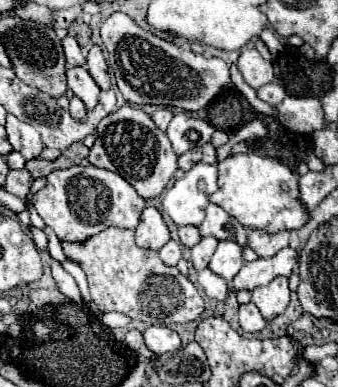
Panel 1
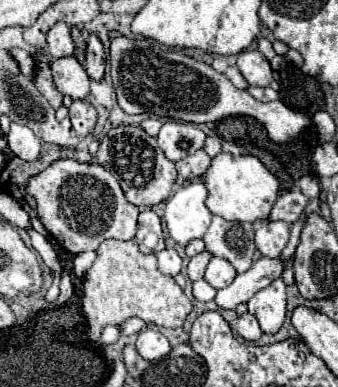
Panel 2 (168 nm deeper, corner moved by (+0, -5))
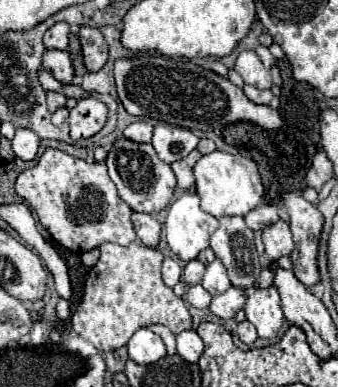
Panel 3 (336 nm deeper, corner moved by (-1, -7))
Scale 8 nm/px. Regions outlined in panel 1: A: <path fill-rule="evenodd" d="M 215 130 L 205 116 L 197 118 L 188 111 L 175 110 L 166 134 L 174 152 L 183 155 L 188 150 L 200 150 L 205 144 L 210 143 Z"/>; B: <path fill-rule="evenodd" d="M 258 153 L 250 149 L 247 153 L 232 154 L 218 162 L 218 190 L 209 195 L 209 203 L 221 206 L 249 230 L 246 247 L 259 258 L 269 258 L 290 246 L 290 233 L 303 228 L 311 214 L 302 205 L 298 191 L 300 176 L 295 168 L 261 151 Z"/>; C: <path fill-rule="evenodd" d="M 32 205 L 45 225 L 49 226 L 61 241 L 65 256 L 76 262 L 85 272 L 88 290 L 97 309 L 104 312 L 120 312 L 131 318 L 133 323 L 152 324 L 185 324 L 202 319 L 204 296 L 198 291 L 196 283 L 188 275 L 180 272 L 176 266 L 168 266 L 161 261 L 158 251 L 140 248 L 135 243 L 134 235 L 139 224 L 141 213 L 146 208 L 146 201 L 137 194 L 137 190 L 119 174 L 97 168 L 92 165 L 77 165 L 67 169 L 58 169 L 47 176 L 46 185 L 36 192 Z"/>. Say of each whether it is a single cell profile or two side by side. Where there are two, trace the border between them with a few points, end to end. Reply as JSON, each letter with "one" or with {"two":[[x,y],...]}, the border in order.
{"A":"one","B":{"two":[[249,230],[253,228],[273,233],[284,229],[290,232]]},"C":{"two":[[133,230],[109,226],[79,242],[61,241]]}}

